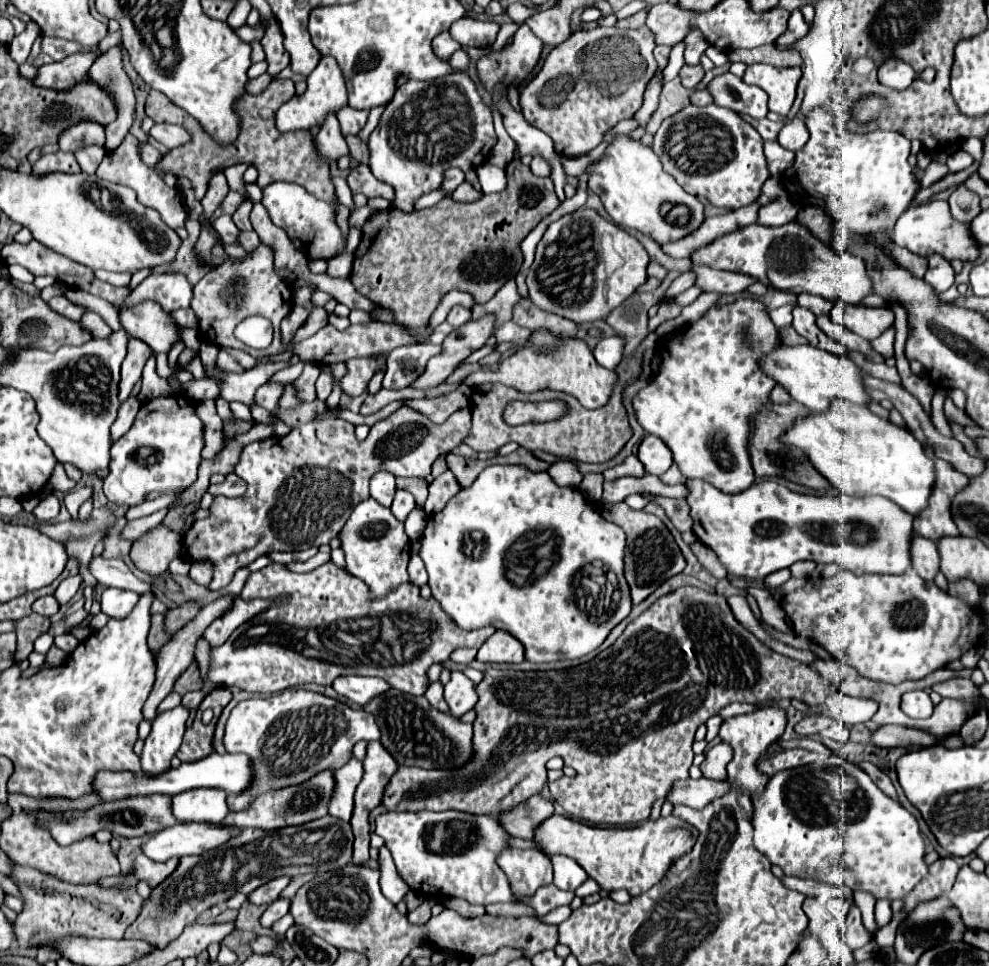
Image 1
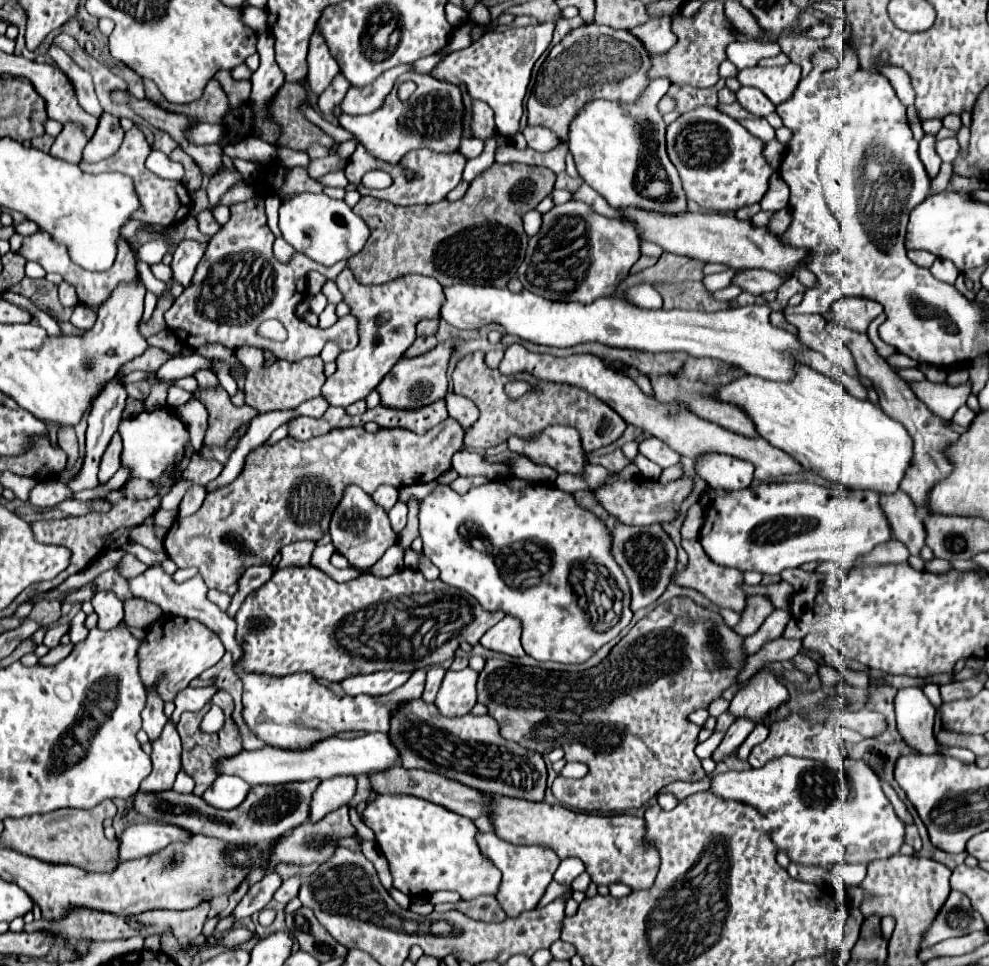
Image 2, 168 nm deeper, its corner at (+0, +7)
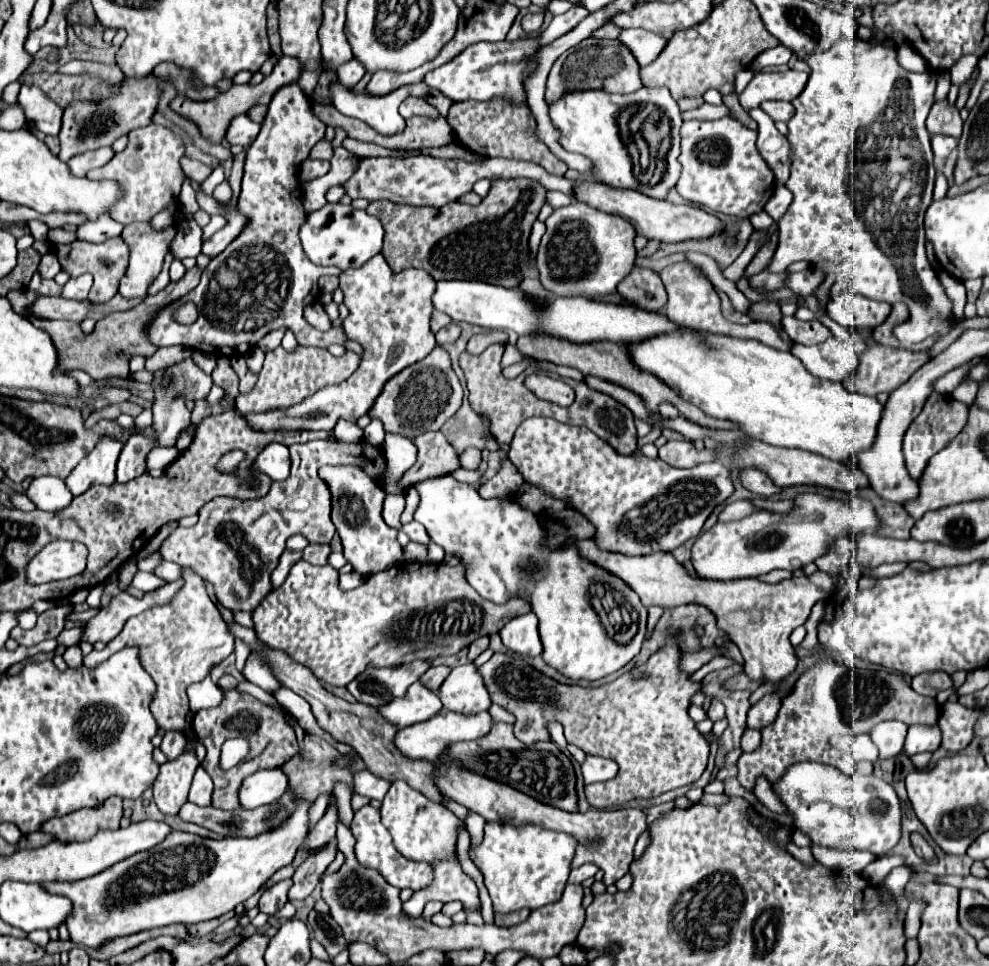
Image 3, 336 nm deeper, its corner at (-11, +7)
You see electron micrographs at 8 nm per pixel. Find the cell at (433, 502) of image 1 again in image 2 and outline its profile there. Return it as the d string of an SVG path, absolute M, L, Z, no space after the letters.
M459 476L457 480L453 480L453 482L449 484L449 488L453 488L453 490L455 490L455 492L459 492L459 494L463 494L463 492L467 492L469 488L473 488L473 486L479 486L479 484L485 484L485 482L489 482L489 478L483 478L483 476L463 478L463 476Z

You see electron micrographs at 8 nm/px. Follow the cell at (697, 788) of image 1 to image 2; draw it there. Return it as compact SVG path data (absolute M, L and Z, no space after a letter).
M781 756L767 762L761 768L749 770L727 770L711 778L709 792L725 798L751 804L767 820L767 836L775 844L777 852L785 852L791 862L803 866L833 868L835 864L869 864L873 860L885 860L899 854L905 844L905 824L897 818L891 802L881 790L879 776L865 760L845 758L845 764L837 764L837 770L823 762L795 756Z

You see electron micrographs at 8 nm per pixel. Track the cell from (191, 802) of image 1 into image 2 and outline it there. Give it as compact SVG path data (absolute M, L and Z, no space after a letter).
M219 776L205 790L205 796L201 796L201 798L213 808L233 810L245 800L249 790L251 790L251 786L245 784L245 780L241 780L237 776Z

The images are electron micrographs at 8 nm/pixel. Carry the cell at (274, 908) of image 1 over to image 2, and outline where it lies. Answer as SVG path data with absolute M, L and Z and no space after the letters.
M293 876L293 878L289 878L287 882L283 882L281 886L279 886L279 890L275 892L275 900L277 902L281 902L281 904L287 904L289 900L293 900L295 896L297 896L297 892L299 892L299 884L301 884L301 878L299 876Z

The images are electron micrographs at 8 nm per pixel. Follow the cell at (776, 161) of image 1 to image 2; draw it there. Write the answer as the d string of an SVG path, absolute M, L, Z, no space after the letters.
M755 118L755 120L739 120L751 134L757 134L763 142L775 140L775 130L769 126L765 118Z

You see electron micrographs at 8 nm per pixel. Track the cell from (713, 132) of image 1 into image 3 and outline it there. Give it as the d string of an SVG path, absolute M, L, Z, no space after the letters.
M690 120L682 124L680 138L682 152L678 160L682 170L676 190L686 202L710 208L712 212L750 218L752 214L760 212L774 194L774 174L756 150L756 132L738 120Z

